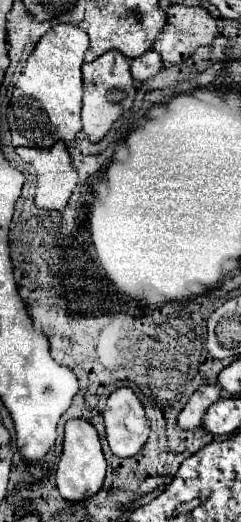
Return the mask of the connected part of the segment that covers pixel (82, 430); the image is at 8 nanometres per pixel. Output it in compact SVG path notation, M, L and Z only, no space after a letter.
M71 419L65 423L65 439L63 439L63 453L57 465L57 489L63 499L67 501L83 501L93 497L105 479L105 457L101 451L101 441L91 423L85 419Z

